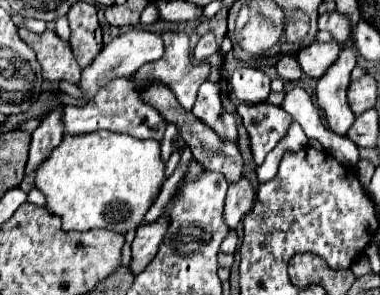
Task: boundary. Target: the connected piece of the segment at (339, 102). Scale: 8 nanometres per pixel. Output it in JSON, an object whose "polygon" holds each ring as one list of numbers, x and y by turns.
{"polygon":[[351,43,347,49,341,49,337,61,319,79,315,89,317,105,327,121,327,127,337,135,345,135,355,121,355,115,347,103,347,87,355,63,357,63,357,51,353,49]]}

